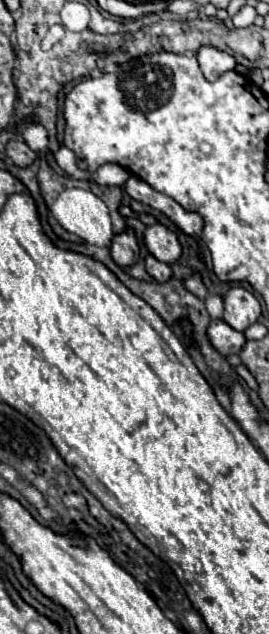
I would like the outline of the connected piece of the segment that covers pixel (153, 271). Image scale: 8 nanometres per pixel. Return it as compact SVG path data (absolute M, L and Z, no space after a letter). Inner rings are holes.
M152 255L146 257L146 271L148 271L158 283L164 283L164 281L168 281L168 279L172 277L172 269L170 269L170 265L158 261L158 259L152 257Z

